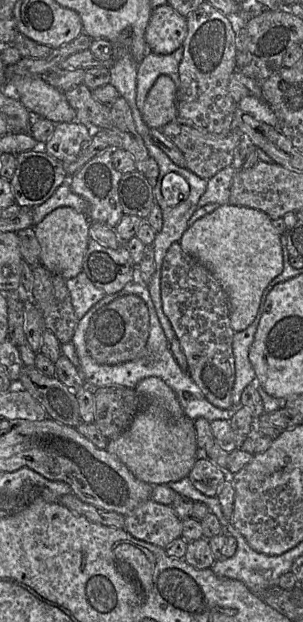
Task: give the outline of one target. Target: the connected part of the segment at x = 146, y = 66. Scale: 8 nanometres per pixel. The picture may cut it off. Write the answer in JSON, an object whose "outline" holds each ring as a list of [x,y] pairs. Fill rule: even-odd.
{"outline":[[[183,46],[171,54],[157,54],[148,50],[137,68],[136,103],[140,111],[143,110],[147,94],[159,76],[169,76],[175,87],[180,87],[179,64],[183,52]]]}

